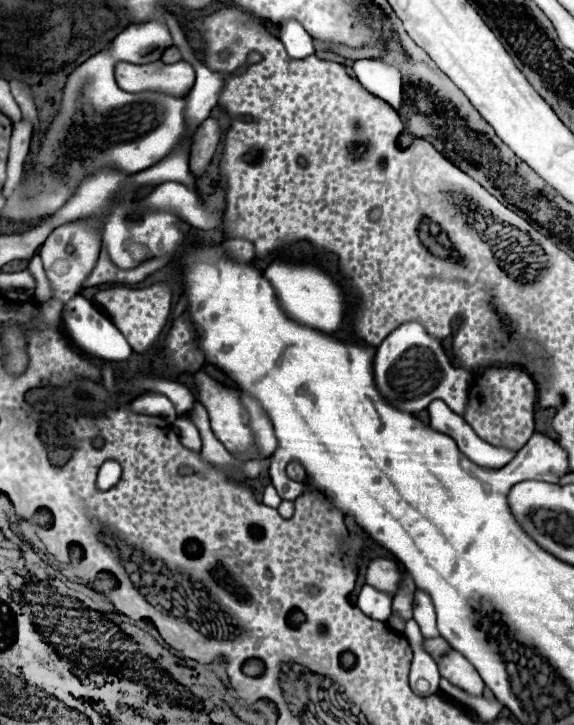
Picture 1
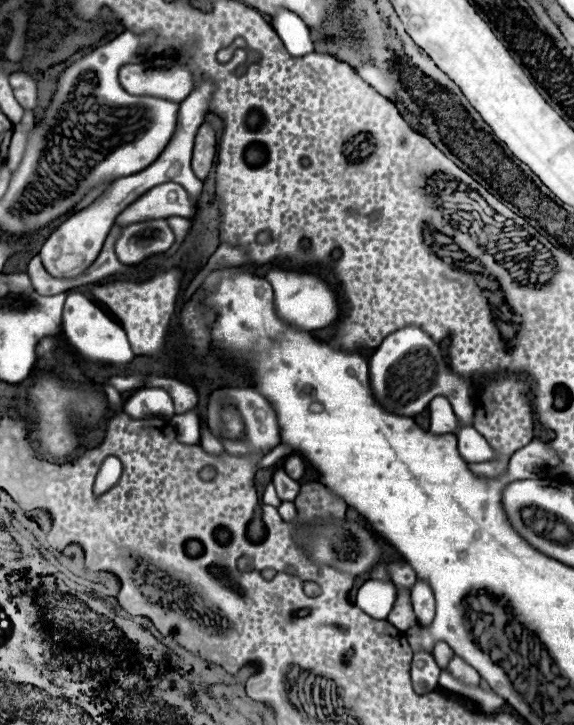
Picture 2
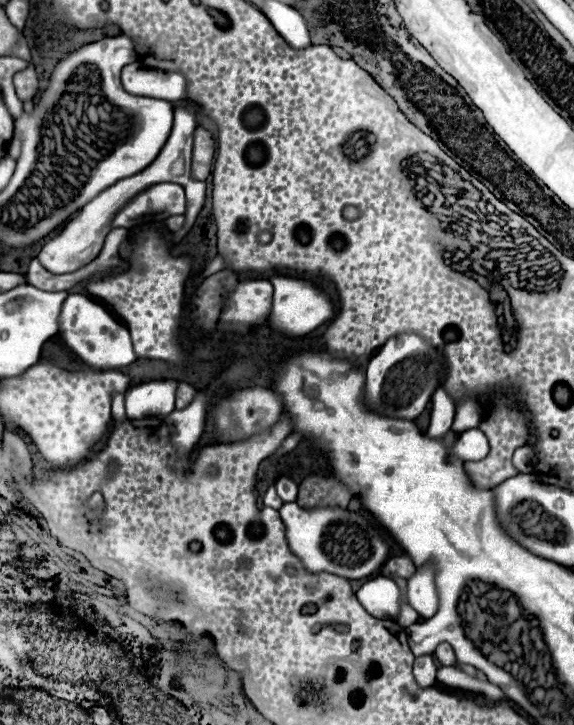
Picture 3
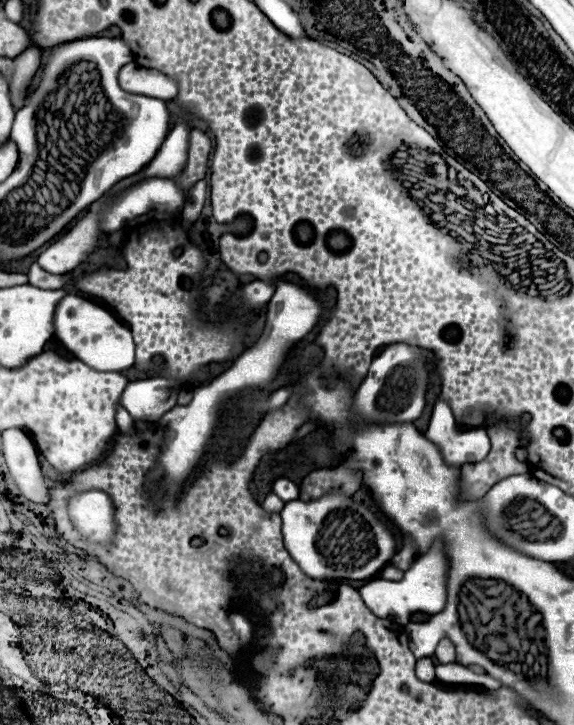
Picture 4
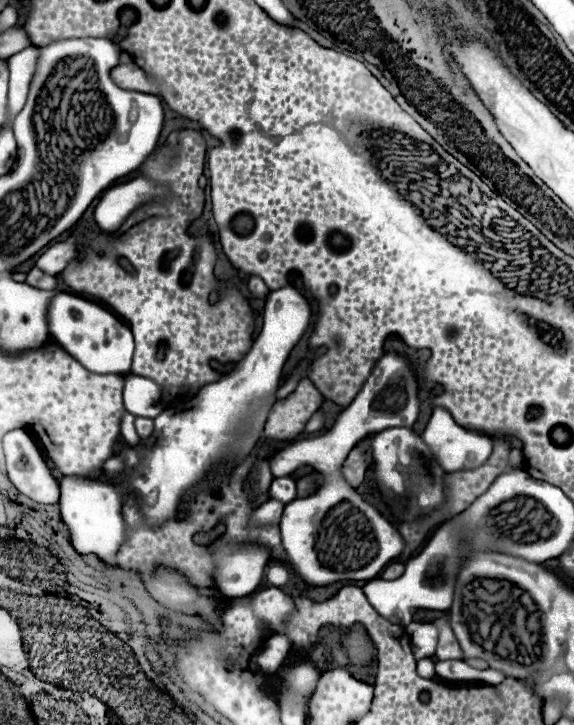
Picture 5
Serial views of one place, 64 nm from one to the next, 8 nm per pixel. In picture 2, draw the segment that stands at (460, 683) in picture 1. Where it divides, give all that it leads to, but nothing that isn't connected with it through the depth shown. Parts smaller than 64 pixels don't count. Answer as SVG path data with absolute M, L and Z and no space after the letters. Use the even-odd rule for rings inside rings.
M452 656L450 662L448 662L448 666L444 670L450 672L454 678L462 680L468 686L478 686L480 684L480 674L470 664L466 664L460 656Z

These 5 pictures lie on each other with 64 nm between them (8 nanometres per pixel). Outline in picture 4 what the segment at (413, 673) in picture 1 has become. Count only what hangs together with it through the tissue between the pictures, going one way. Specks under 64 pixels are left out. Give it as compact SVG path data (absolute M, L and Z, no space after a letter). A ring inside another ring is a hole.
M418 658L416 660L416 676L426 683L433 683L436 680L435 665L432 658Z

